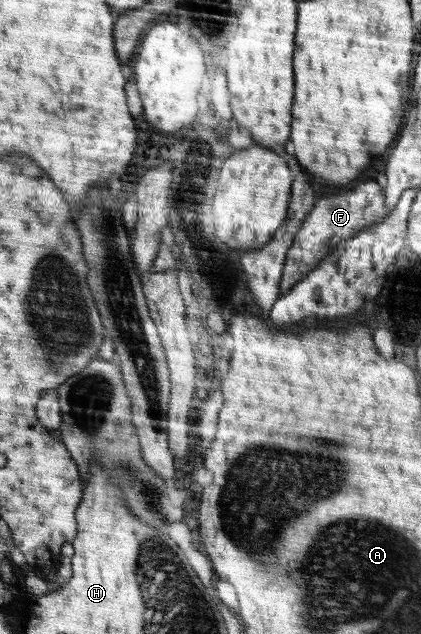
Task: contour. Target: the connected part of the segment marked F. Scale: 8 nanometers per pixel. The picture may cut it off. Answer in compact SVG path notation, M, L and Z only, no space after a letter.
M376 179L358 183L353 190L346 190L346 193L334 193L330 197L320 197L317 201L315 200L313 211L307 215L305 223L297 231L286 254L279 283L279 297L289 293L298 282L317 269L319 263L334 251L341 241L354 237L363 227L380 223L386 216L385 193Z

